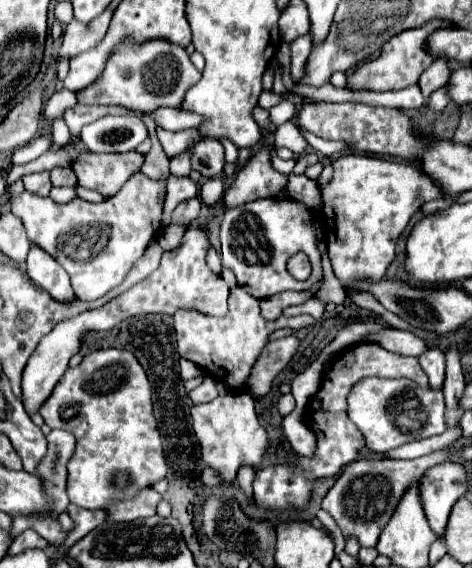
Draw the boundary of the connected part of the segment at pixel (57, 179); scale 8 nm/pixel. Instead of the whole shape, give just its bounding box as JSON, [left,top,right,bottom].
[50,167,77,187]

